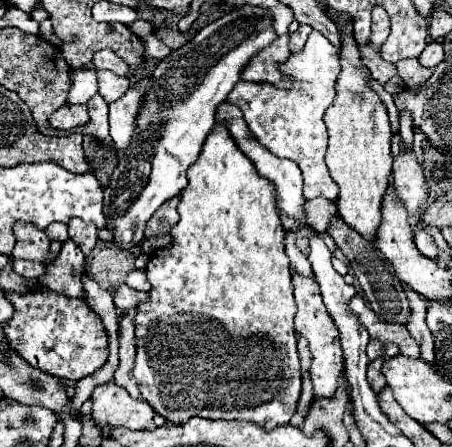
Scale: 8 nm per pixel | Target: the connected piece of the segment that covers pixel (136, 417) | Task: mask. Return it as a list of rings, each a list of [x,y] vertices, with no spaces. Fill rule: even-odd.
[[[102,383],[92,393],[92,419],[98,427],[154,429],[156,411],[146,401],[134,401],[116,383]]]

